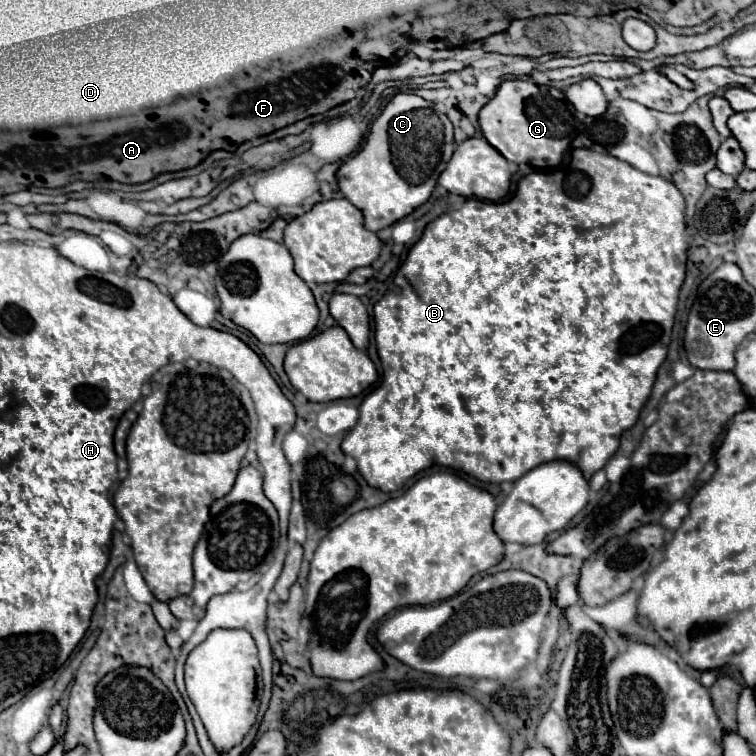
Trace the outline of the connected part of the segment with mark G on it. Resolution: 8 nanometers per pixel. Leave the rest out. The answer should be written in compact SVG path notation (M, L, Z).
M507 80L481 108L479 127L482 135L477 138L487 138L487 142L509 162L531 164L533 168L553 168L561 162L575 136L575 128L567 120L575 120L575 116L561 90L525 80Z

